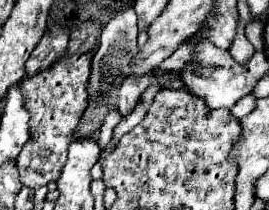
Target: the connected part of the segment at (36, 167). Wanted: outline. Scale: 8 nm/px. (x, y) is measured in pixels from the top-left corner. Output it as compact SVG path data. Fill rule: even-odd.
M92 53L64 55L50 67L28 77L22 85L24 99L30 111L30 139L18 155L18 169L23 186L34 190L57 181L66 164L68 145L72 141L72 131L76 129L80 115L86 109L86 83L90 75Z

